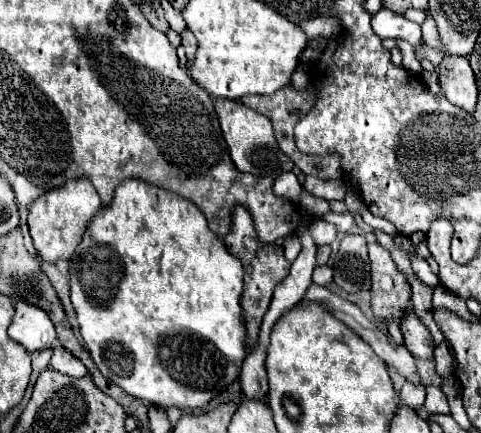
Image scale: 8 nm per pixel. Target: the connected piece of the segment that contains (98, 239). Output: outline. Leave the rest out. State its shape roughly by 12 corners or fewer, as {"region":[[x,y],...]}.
{"region":[[116,188],[70,260],[102,376],[206,408],[244,268],[188,200]]}

